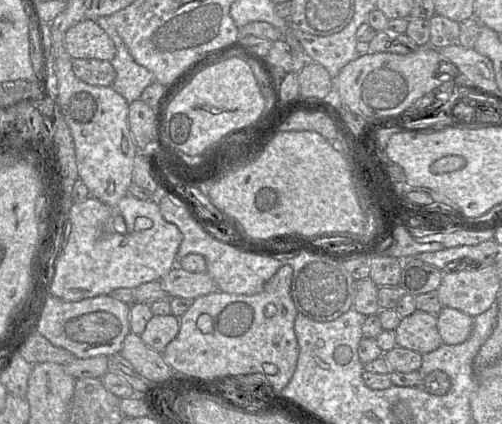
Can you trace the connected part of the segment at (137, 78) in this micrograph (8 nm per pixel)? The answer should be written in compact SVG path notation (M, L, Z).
M100 17L96 22L105 30L116 47L116 55L111 61L116 71L112 87L130 104L140 98L147 86L156 82L155 76L134 60L117 31L107 23L107 17Z

